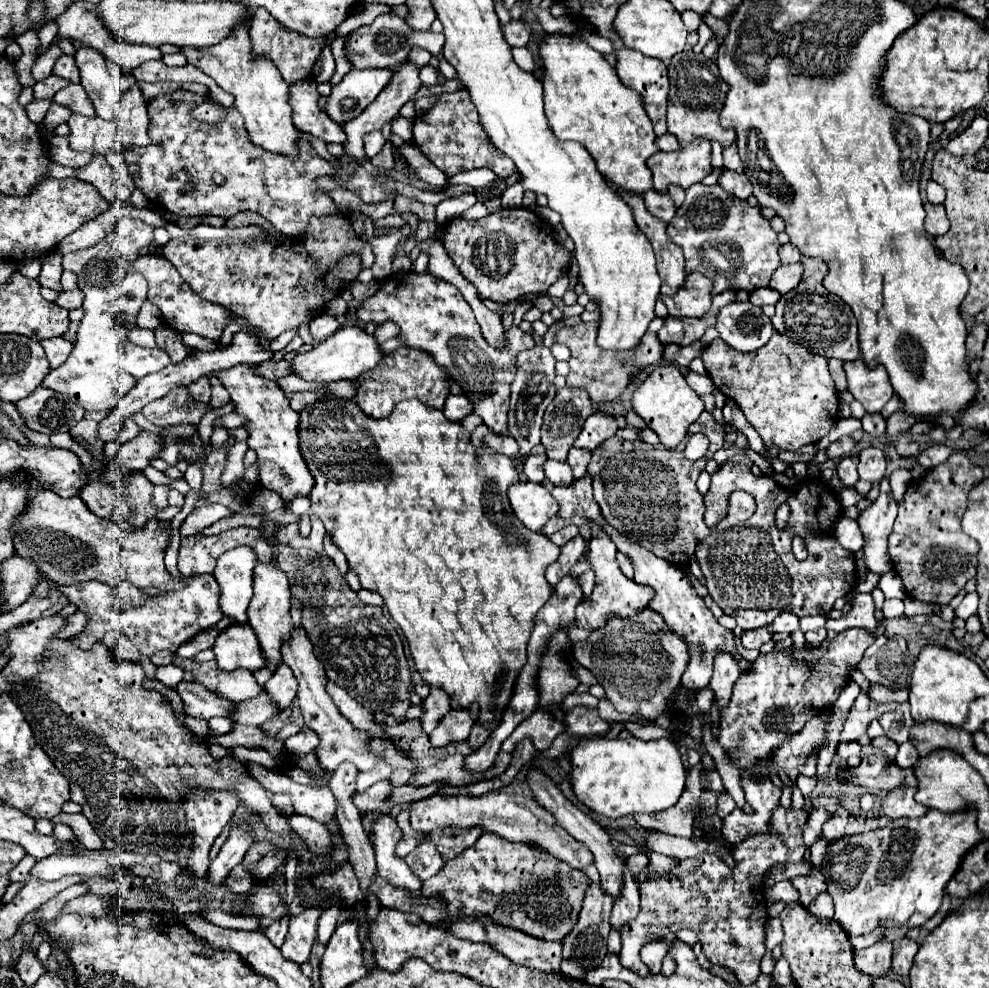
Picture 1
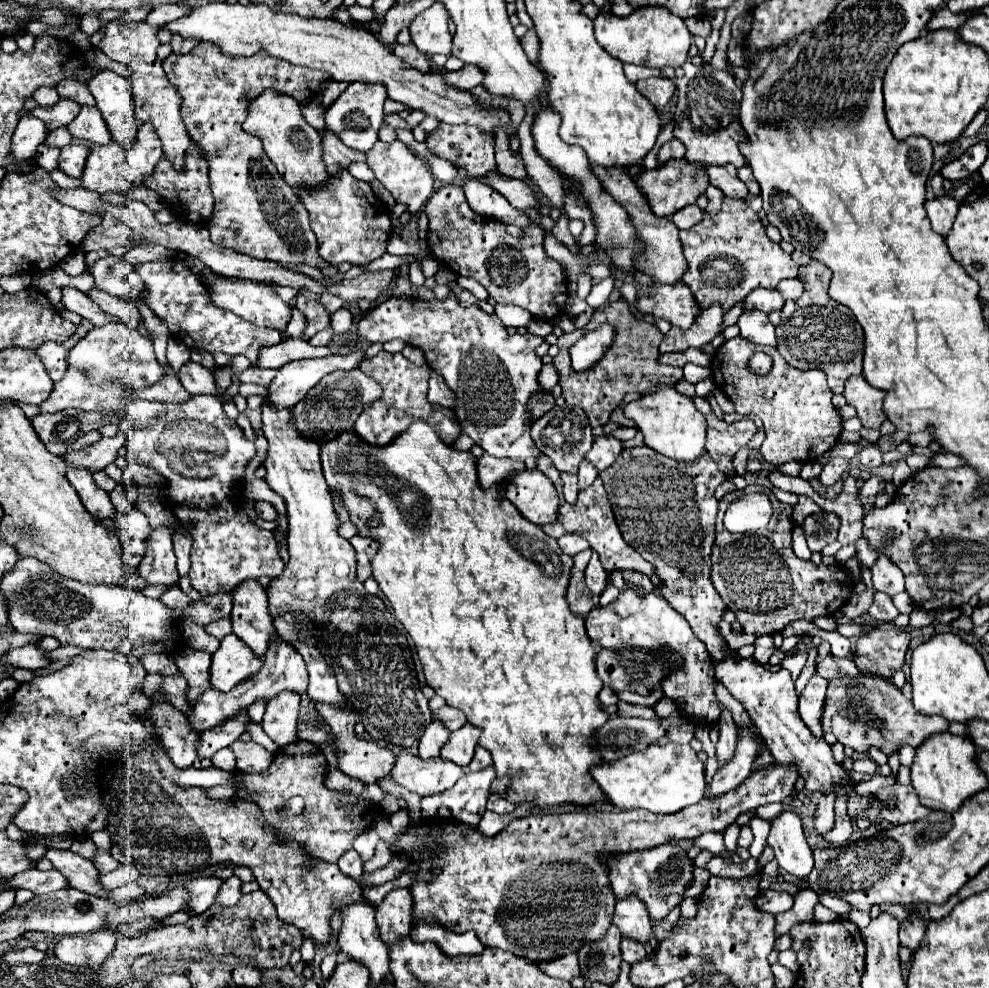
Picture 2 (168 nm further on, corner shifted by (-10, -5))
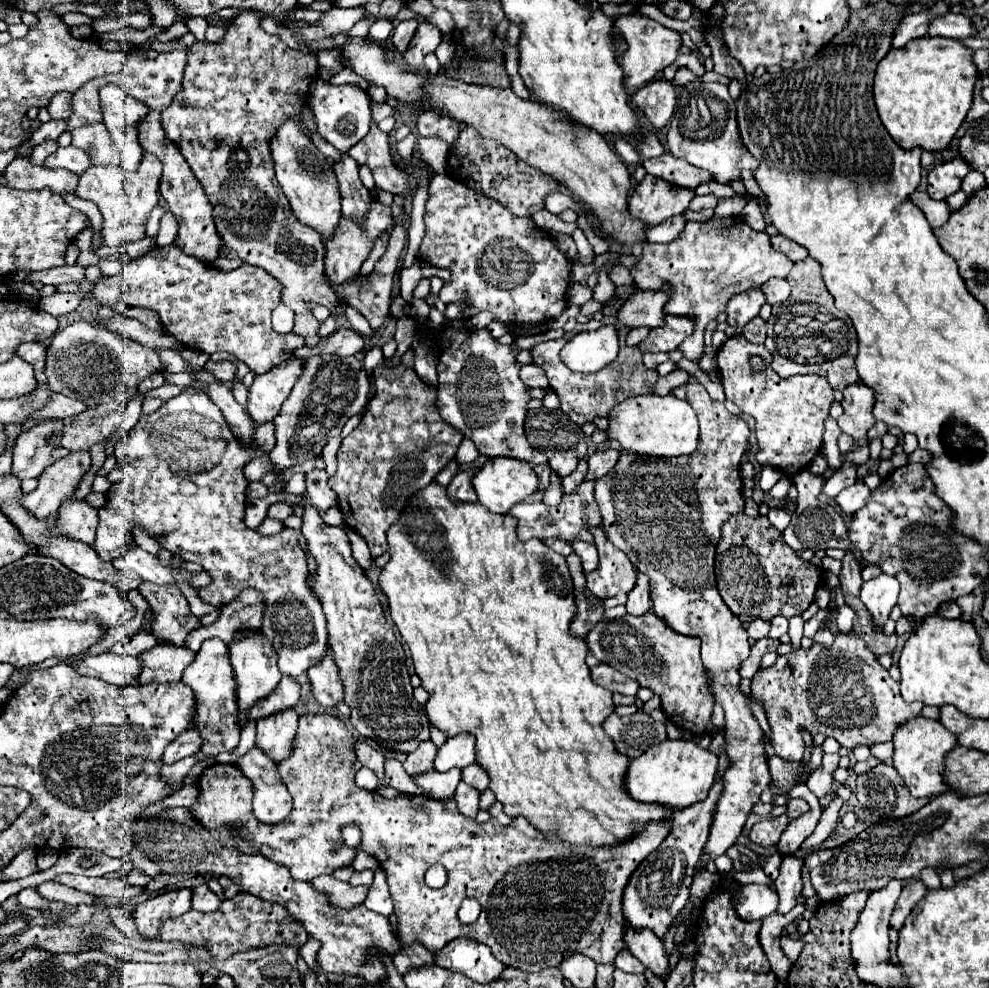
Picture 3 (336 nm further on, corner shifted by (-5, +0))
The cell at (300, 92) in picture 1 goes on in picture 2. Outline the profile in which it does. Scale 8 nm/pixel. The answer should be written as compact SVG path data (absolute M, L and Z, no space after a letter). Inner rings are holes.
M328 131L322 135L322 147L324 147L324 163L332 177L340 177L340 171L348 169L350 163L366 159L364 153L346 147L338 137L334 137L334 133Z

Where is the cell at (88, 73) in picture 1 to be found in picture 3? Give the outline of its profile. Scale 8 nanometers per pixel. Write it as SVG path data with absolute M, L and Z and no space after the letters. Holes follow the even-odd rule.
M103 84L99 90L103 124L111 140L115 142L121 166L125 170L137 170L143 150L137 140L137 122L147 114L147 106L123 92L117 84Z

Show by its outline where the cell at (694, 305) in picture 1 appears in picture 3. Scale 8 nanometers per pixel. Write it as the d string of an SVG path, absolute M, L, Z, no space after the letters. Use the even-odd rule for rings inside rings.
M663 286L661 290L641 290L625 300L625 304L619 308L619 318L621 324L629 328L639 328L639 326L649 326L657 328L665 324L665 304L671 296L671 288Z

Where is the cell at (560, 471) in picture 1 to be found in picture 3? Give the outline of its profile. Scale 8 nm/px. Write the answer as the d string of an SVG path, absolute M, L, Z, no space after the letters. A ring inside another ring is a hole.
M555 472L551 474L551 486L545 490L543 502L549 506L557 506L561 504L561 496L563 496L563 486L561 486L561 476L557 476Z

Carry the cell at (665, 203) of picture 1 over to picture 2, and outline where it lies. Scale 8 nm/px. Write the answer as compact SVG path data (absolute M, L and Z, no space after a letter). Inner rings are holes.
M690 205L690 207L674 213L672 221L678 225L678 229L688 229L688 227L696 225L702 219L702 215L704 215L704 211L698 205Z

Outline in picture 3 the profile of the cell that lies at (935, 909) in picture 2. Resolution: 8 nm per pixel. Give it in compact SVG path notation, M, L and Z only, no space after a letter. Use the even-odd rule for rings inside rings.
M925 870L925 872L921 872L921 880L923 880L923 884L925 884L927 890L939 890L939 888L941 888L939 874L933 872L933 870Z

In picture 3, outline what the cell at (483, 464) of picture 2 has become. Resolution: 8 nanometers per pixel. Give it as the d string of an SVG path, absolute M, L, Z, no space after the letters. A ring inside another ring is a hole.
M477 468L475 470L461 470L461 472L455 474L455 478L449 484L449 494L455 500L469 500L469 502L477 500L477 492L475 492L475 488L471 484L475 472L477 472Z

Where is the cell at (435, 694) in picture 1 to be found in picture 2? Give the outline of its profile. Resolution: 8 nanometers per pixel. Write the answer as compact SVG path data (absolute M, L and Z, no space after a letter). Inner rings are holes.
M432 721L422 739L420 739L420 745L418 745L418 757L422 759L432 759L432 757L438 757L440 755L440 749L442 745L448 741L448 731L438 723L438 721Z

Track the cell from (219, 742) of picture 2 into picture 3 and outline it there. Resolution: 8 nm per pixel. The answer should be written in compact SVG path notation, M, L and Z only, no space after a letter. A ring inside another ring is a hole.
M189 728L189 732L183 732L181 736L177 736L177 740L173 740L173 744L169 744L169 748L165 748L165 764L177 762L185 756L193 756L201 750L203 746L203 738L201 732L197 732L197 728Z

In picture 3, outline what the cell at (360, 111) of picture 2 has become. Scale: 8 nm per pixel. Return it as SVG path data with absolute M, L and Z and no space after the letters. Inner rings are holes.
M321 78L311 82L309 88L309 108L317 118L317 130L323 140L333 144L337 150L347 152L357 142L361 142L371 126L371 96L357 84L341 84L333 86L323 82Z

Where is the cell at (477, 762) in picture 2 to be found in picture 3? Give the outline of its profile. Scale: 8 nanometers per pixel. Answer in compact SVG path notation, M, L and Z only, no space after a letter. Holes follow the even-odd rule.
M473 762L469 768L463 770L463 780L465 780L469 786L477 788L479 792L483 792L483 790L489 786L489 776L487 776L487 772L485 772L477 762Z

